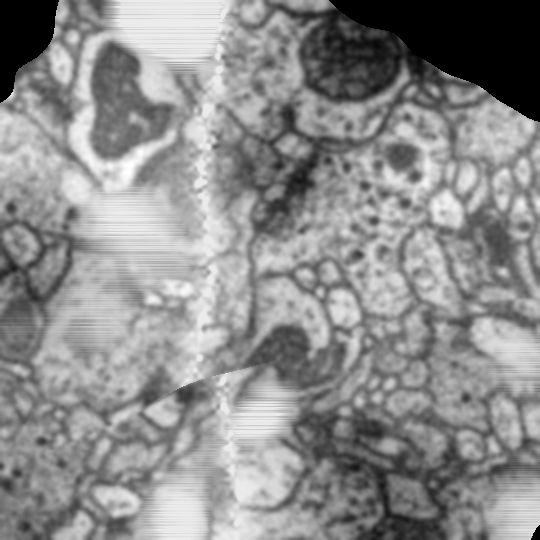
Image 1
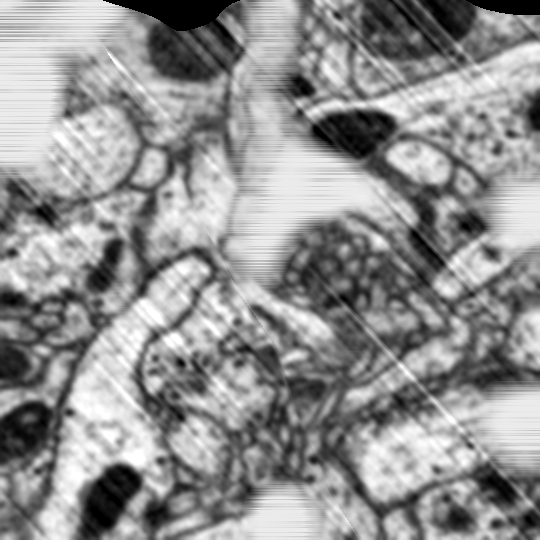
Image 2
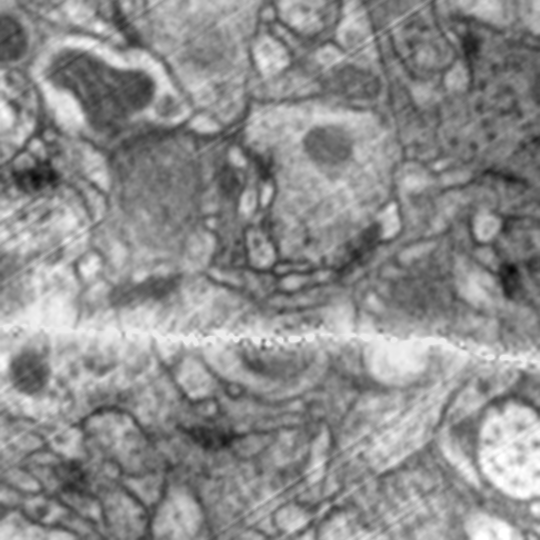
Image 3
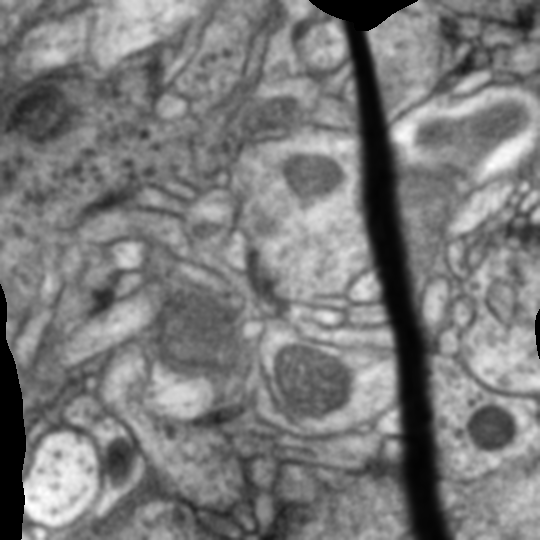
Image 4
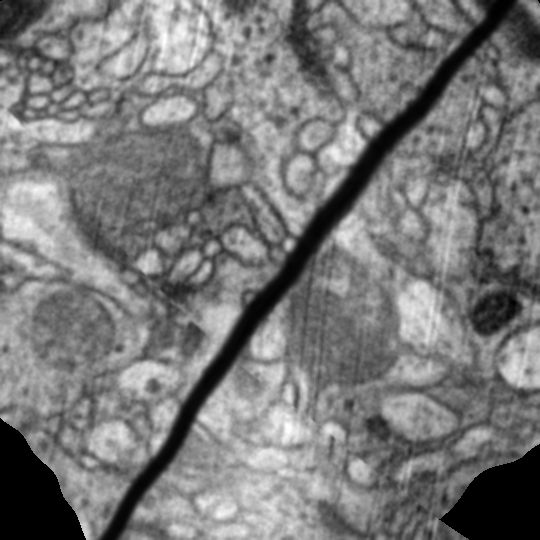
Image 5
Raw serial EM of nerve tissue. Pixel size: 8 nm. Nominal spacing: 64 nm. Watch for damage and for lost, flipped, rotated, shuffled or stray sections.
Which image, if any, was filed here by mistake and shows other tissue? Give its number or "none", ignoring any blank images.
2

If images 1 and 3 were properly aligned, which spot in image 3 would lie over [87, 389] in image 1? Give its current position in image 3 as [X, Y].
[374, 170]

